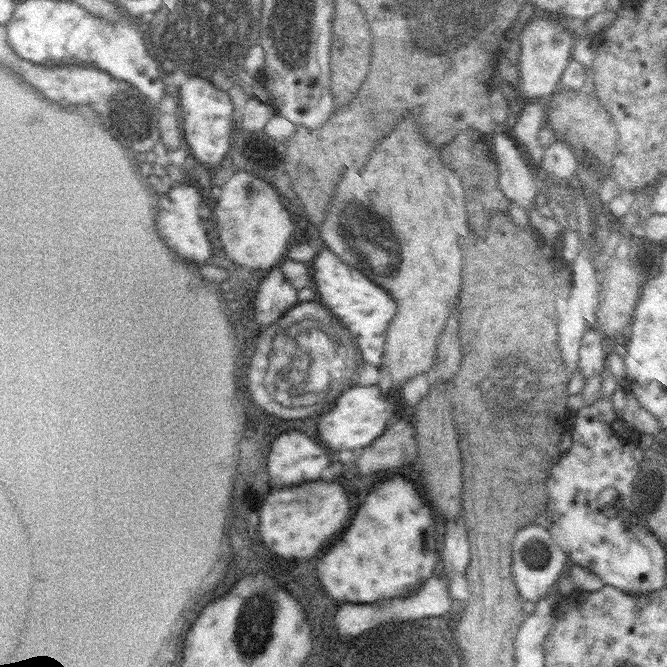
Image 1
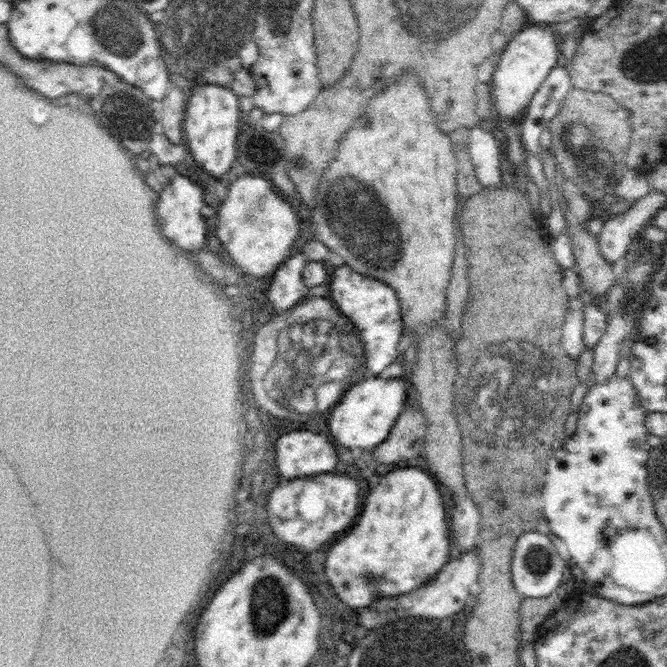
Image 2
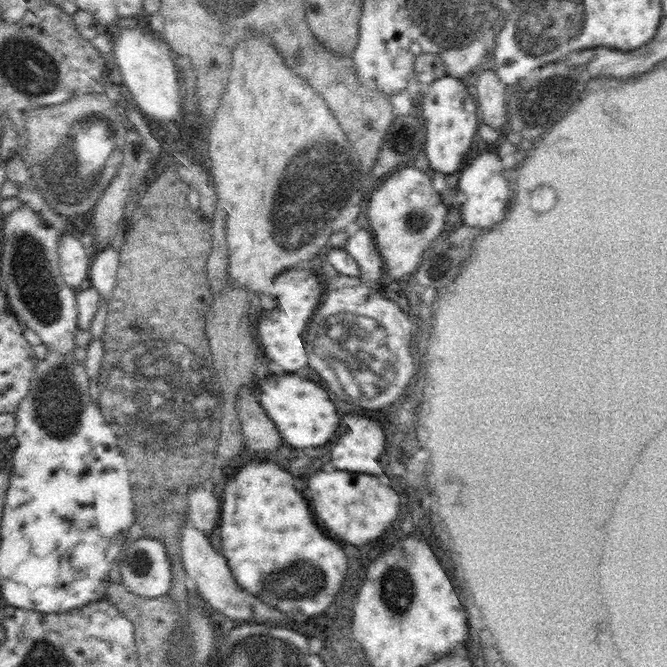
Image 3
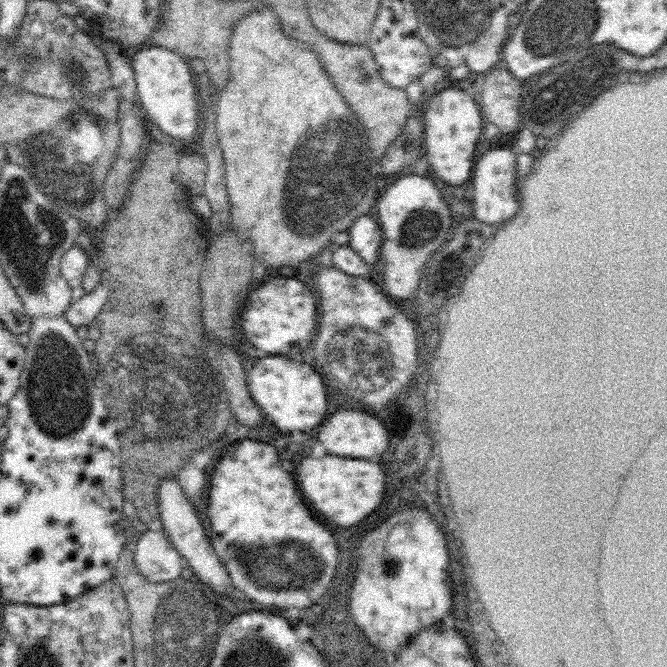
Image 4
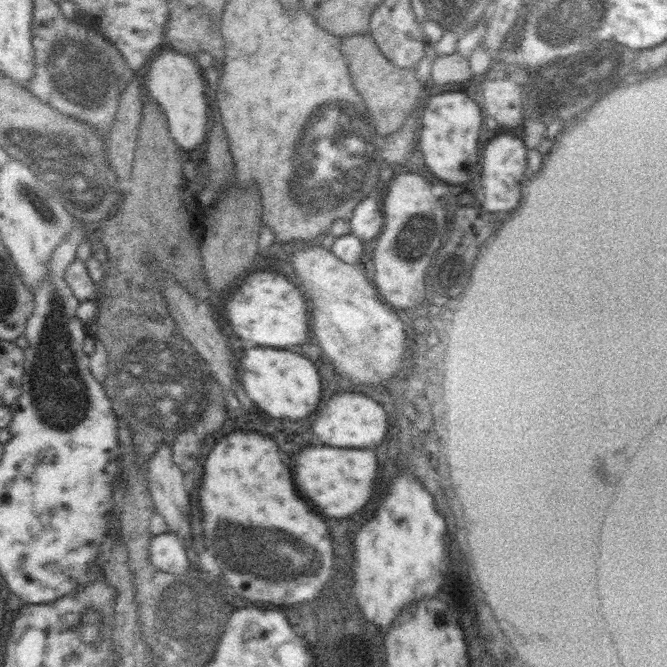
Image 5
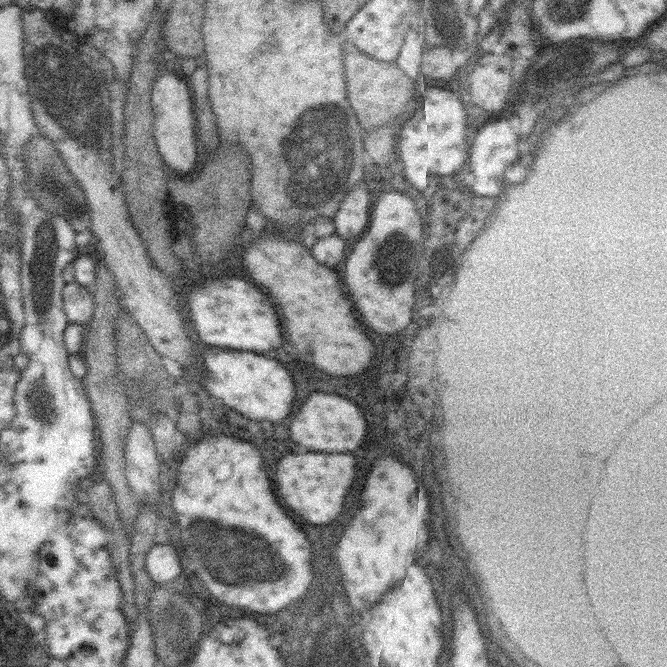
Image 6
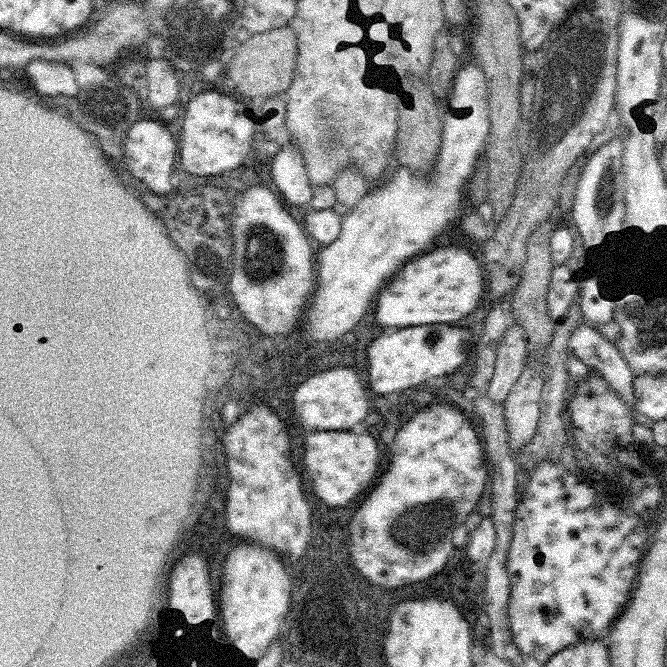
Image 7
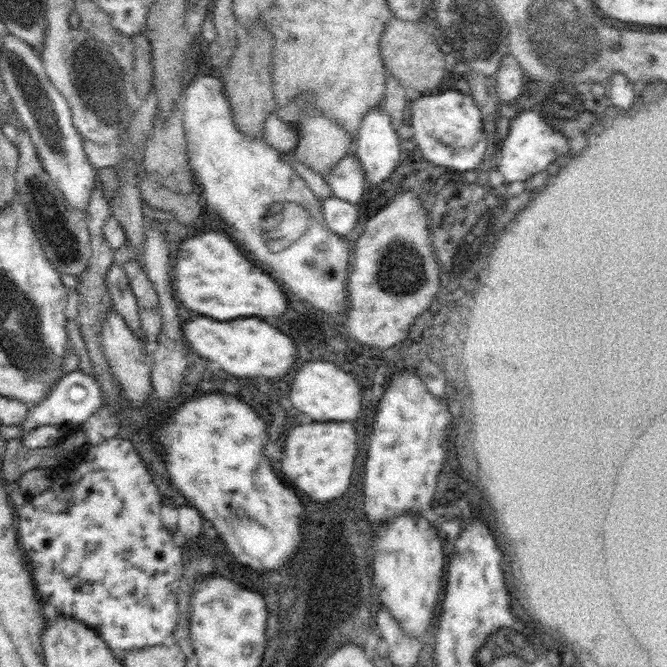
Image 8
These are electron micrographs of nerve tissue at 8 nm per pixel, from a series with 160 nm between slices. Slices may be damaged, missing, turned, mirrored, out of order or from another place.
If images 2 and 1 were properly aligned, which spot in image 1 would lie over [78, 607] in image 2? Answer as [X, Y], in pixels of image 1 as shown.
[72, 602]

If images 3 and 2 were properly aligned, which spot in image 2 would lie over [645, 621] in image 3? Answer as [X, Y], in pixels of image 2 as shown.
[16, 628]

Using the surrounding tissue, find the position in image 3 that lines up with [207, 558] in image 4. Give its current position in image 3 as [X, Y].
[212, 565]

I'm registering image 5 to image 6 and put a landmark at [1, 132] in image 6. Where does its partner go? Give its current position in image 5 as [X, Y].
[18, 117]

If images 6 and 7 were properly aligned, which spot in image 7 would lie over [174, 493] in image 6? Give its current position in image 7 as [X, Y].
[477, 478]

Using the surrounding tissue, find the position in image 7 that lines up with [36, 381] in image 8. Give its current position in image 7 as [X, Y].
[630, 381]

